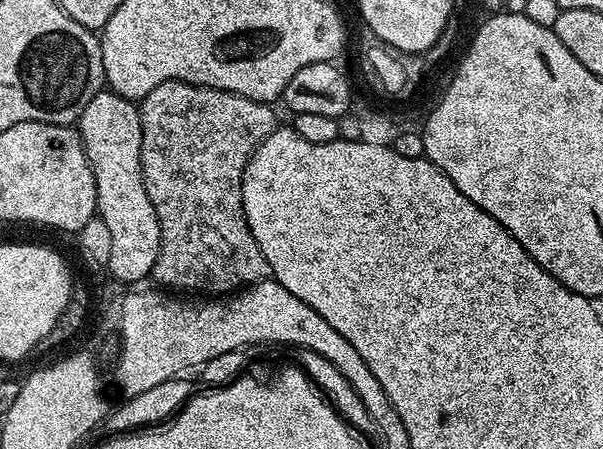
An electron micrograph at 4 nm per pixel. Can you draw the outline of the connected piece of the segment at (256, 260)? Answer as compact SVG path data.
M165 81L153 89L138 104L141 117L141 173L145 181L145 193L149 193L149 201L153 201L153 209L157 213L157 221L161 225L161 241L157 261L150 273L152 280L156 279L158 286L163 289L175 289L171 287L184 287L187 293L231 293L236 289L250 287L256 283L262 283L268 278L269 272L265 253L257 249L257 241L253 241L253 233L247 224L245 209L243 208L243 170L247 168L247 162L259 147L266 135L273 133L277 126L275 120L275 107L269 103L258 103L249 97L234 95L232 91L222 91L212 87L198 87L185 81Z

